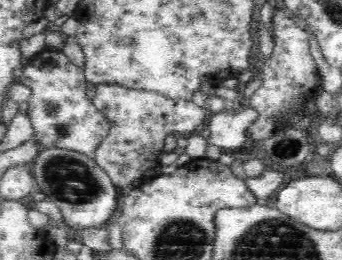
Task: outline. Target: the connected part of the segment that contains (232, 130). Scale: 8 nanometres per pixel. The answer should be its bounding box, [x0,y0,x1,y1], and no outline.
[205,109,253,151]

